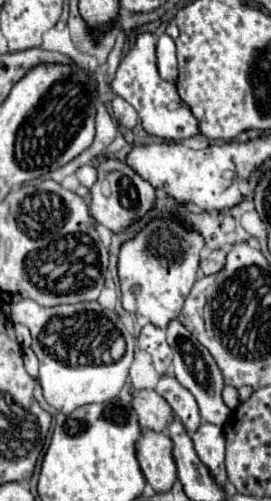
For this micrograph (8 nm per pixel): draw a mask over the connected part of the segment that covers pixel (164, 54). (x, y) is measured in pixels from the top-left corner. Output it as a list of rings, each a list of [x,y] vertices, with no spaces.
[[[162,34],[156,44],[156,58],[158,58],[158,72],[162,80],[176,82],[178,78],[178,62],[176,62],[176,44],[168,34]]]

